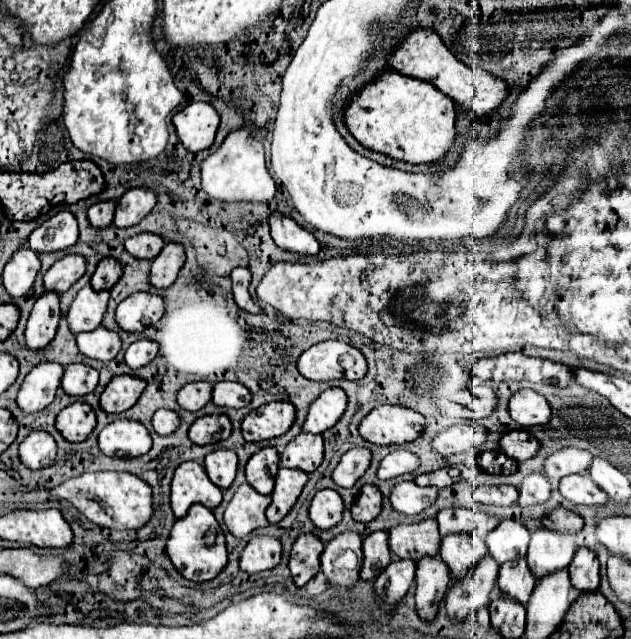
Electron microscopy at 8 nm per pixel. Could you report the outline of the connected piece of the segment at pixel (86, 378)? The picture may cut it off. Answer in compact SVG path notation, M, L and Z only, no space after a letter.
M70 364L66 366L64 378L62 378L62 390L70 396L86 396L90 394L98 384L98 370L86 366L86 364Z

